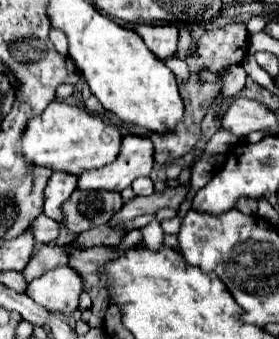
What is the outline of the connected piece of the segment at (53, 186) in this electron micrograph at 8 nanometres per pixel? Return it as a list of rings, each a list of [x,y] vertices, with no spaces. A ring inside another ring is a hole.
[[[54,171],[54,175],[50,177],[48,185],[46,185],[46,201],[44,201],[44,213],[54,219],[54,221],[64,221],[62,215],[62,205],[70,199],[72,191],[76,189],[78,177],[72,173],[64,173],[64,171]]]

